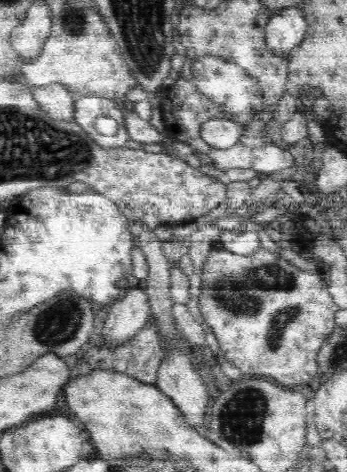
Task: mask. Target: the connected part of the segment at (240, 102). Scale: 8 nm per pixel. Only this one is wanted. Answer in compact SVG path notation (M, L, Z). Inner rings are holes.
M210 56L196 59L191 68L194 86L206 95L211 102L218 104L223 112L230 112L231 120L243 125L249 121L252 113L261 111L261 98L259 98L257 84L244 71L244 68L229 63L229 60Z

